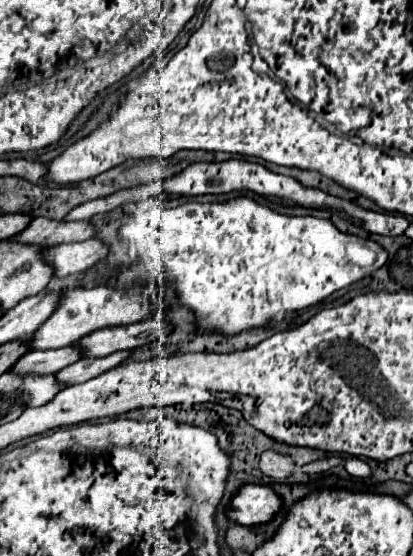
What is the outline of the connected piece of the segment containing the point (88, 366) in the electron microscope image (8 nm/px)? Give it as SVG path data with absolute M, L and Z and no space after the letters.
M124 350L124 352L114 352L114 354L102 356L102 358L82 358L82 360L74 362L70 368L60 370L56 376L60 382L68 382L68 384L86 382L86 380L96 378L98 374L102 374L106 370L120 366L124 360L130 358L130 354L132 354L130 350Z

